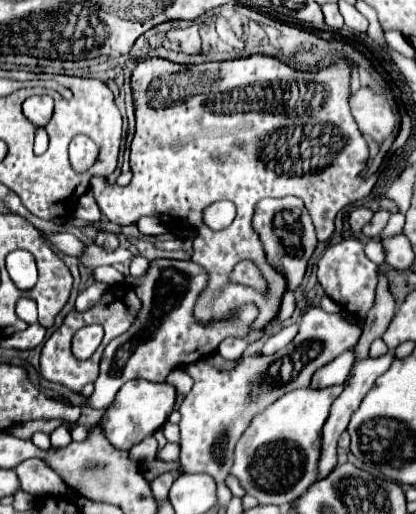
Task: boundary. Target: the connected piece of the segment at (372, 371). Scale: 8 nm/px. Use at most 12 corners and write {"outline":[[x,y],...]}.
{"outline":[[381,357],[357,361],[351,381],[331,407],[323,427],[319,477],[337,465],[337,439],[347,429],[375,379],[395,361]]}

